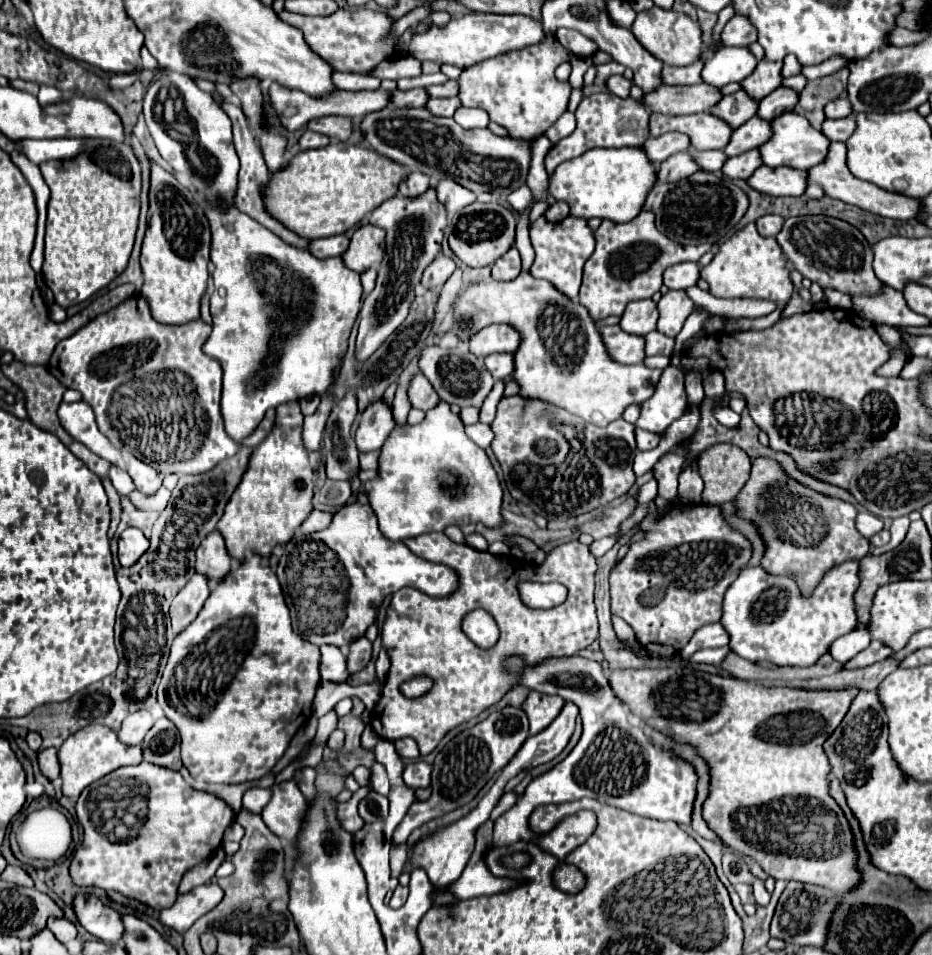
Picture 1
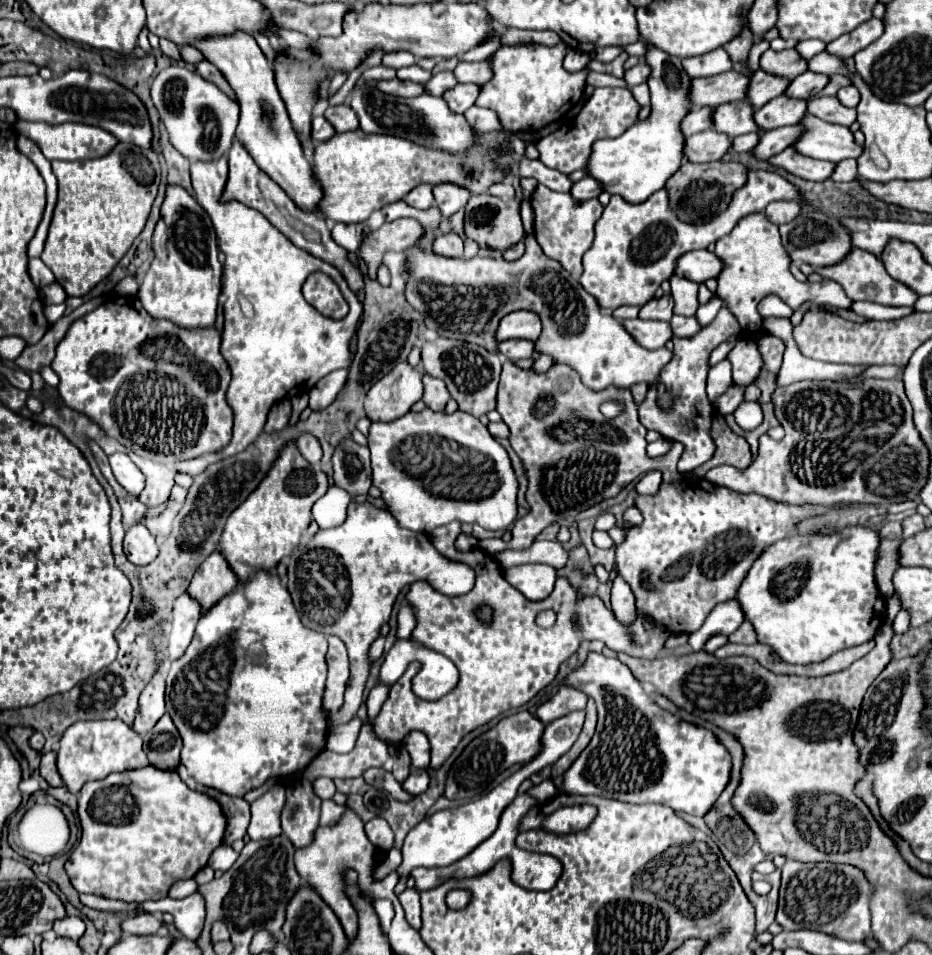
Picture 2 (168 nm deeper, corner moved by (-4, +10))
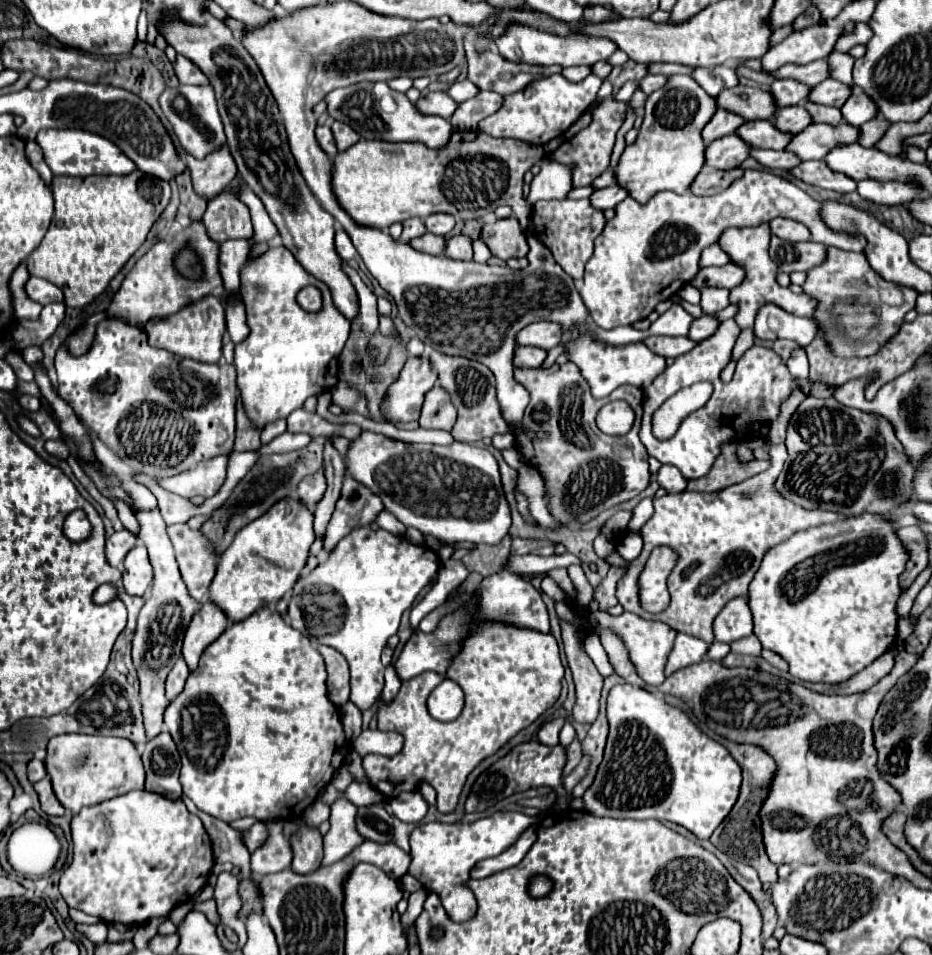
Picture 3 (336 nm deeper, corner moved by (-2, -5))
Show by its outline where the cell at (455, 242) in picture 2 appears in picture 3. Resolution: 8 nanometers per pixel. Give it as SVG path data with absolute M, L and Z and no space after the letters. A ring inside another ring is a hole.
M456 235L448 239L446 245L446 255L450 259L460 259L460 261L470 261L474 251L472 251L472 239L466 235Z

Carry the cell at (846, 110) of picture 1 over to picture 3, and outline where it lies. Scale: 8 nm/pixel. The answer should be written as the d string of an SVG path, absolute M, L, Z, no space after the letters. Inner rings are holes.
M856 91L846 103L844 107L840 109L842 111L842 117L850 123L850 125L856 125L860 127L862 123L874 119L878 115L878 107L876 103L864 93L864 91Z

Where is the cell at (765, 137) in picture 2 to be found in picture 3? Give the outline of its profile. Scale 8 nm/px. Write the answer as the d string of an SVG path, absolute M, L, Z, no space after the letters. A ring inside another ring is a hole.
M812 123L804 131L800 131L786 149L794 151L802 161L824 159L832 147L840 147L844 143L858 143L858 137L860 129L850 123Z

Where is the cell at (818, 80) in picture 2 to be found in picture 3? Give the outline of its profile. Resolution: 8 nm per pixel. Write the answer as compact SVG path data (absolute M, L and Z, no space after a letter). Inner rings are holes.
M826 79L824 83L816 85L808 99L814 103L822 103L822 105L832 105L832 107L842 107L846 103L846 99L852 95L854 85L846 85L840 83L836 79Z

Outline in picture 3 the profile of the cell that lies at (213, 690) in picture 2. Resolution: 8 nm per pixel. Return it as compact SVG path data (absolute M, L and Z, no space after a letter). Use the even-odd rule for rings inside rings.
M270 607L232 623L204 653L184 691L168 705L164 723L182 757L180 783L194 805L226 823L254 817L258 821L296 821L316 801L350 753L340 709L328 699L326 667L310 641L284 623Z

